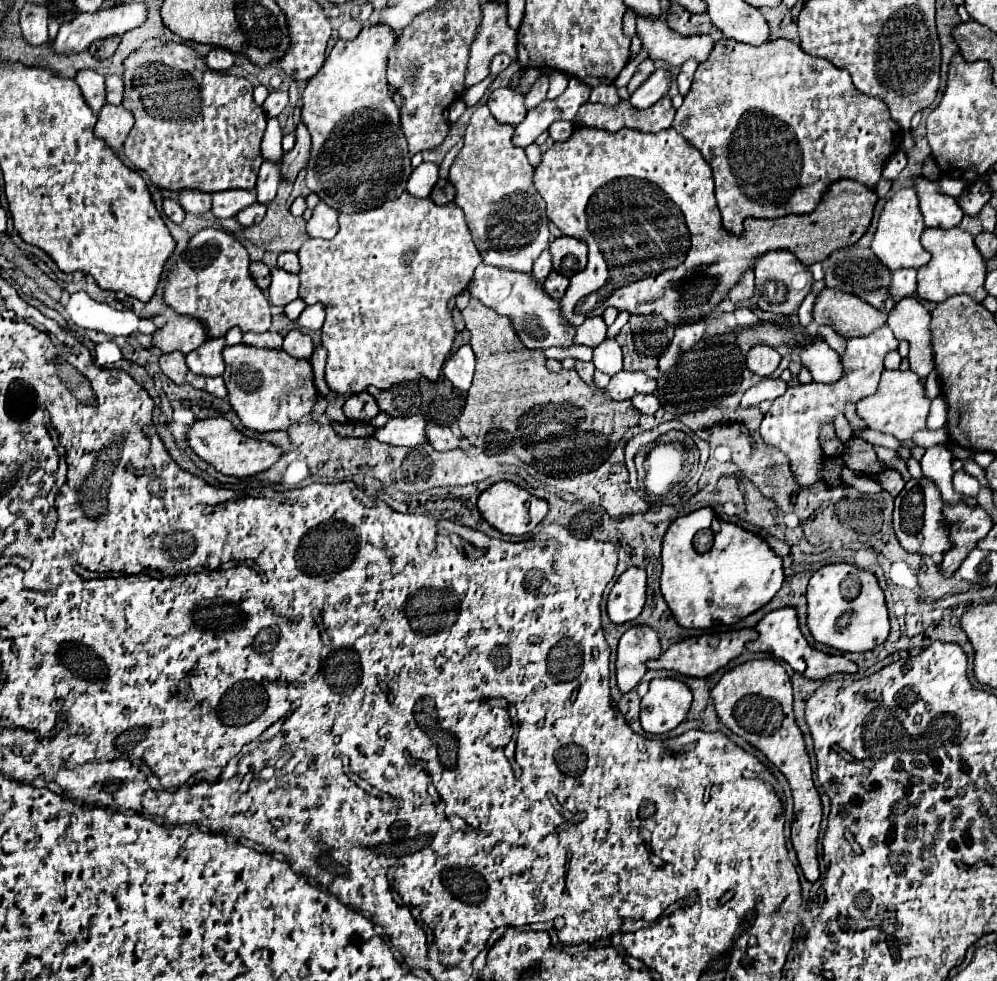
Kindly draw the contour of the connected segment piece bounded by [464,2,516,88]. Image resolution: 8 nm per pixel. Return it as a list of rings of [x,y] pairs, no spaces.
[[[488,2],[482,8],[482,20],[470,44],[466,88],[482,82],[490,74],[490,60],[500,52],[512,58],[516,56],[516,30],[506,24],[506,4]]]

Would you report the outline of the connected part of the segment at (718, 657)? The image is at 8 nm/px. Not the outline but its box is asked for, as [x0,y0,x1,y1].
[648,628,756,678]

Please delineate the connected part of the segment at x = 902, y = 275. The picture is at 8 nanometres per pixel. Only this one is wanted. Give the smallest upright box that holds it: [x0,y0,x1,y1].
[892,270,916,298]

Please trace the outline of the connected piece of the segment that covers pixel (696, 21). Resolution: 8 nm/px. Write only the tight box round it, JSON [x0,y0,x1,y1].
[668,4,724,40]

